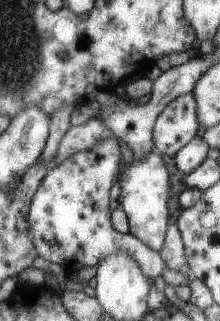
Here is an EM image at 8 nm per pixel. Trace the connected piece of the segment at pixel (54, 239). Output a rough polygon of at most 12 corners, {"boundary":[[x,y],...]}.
{"boundary":[[120,140],[50,169],[27,216],[38,256],[69,271],[126,251],[152,280],[166,270],[115,231],[110,188]]}

